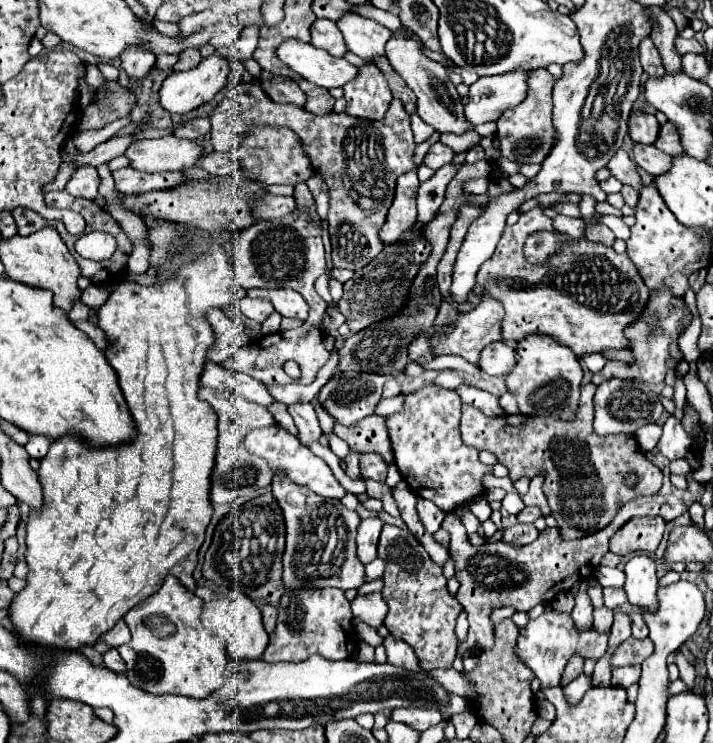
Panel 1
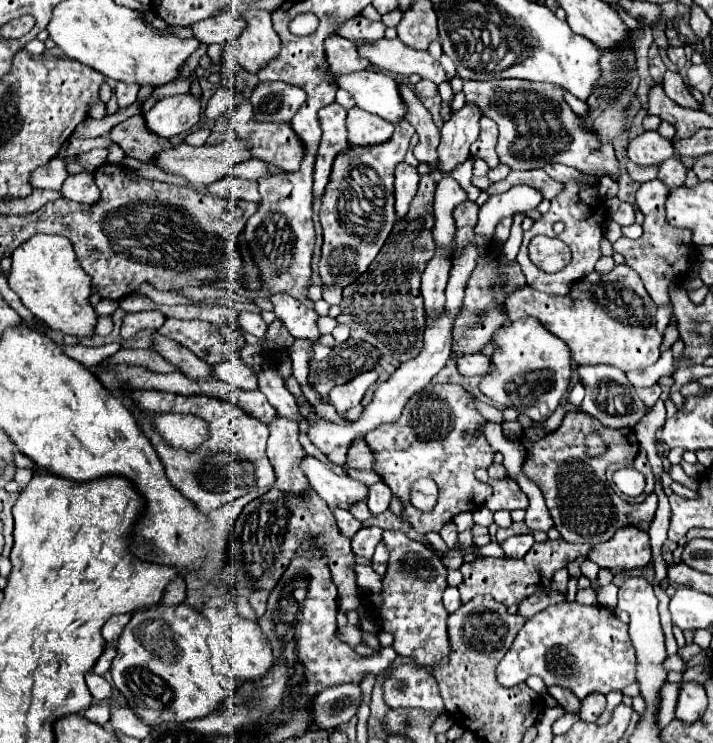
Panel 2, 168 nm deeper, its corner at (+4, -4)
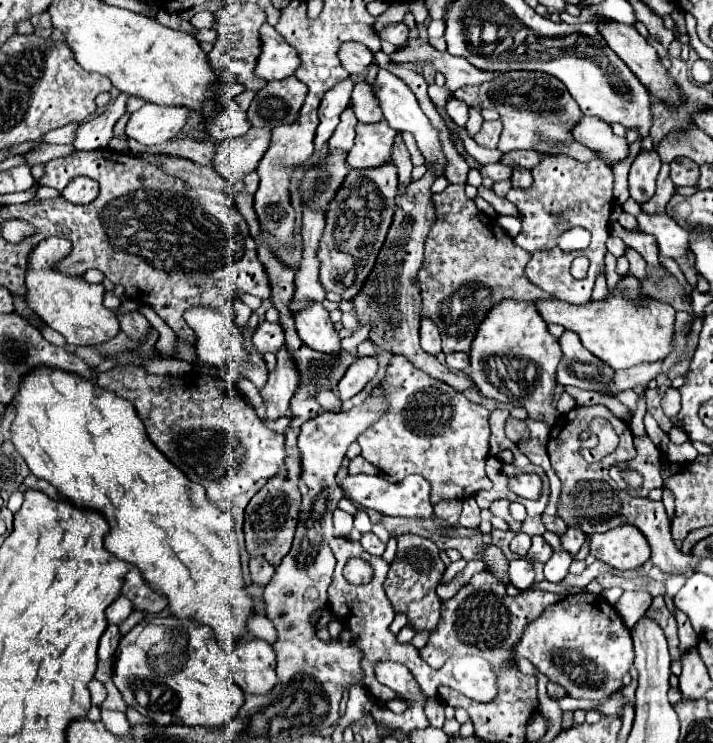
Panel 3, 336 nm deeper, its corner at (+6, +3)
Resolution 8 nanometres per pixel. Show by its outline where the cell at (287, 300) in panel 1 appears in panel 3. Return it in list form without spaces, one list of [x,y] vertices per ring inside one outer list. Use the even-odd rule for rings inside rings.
[[[308,302],[294,314],[294,322],[298,336],[306,346],[326,354],[340,350],[340,336],[334,330],[328,310],[322,306],[322,302]]]

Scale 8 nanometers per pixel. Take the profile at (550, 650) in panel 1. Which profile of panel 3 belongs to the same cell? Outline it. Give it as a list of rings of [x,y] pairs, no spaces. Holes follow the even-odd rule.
[[[586,592],[586,594],[566,596],[554,606],[548,606],[544,614],[536,618],[536,622],[530,622],[530,626],[526,626],[526,632],[518,640],[518,646],[514,646],[514,650],[510,652],[510,662],[516,662],[518,656],[530,660],[548,680],[564,686],[568,696],[602,702],[612,692],[622,690],[622,676],[632,668],[634,650],[632,650],[630,630],[624,626],[616,610],[602,596],[594,596]]]

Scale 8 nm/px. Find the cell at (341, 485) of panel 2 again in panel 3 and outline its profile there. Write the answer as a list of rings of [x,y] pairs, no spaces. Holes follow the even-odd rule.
[[[348,474],[342,482],[338,482],[342,492],[354,502],[364,508],[372,508],[386,516],[420,516],[420,518],[434,518],[434,510],[430,504],[430,482],[420,474],[410,474],[402,482],[392,484],[380,476],[370,474]]]

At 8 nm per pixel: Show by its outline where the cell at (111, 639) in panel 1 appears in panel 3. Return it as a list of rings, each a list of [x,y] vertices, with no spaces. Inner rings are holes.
[[[120,596],[116,602],[112,602],[112,604],[108,606],[108,610],[106,610],[106,618],[108,618],[108,622],[114,622],[114,624],[120,626],[120,624],[130,616],[132,608],[134,608],[132,602]]]

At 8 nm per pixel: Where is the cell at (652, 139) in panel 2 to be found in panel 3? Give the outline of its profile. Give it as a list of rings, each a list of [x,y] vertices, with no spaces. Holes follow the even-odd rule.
[[[640,150],[630,168],[630,196],[636,202],[646,202],[656,190],[660,158],[656,150]]]

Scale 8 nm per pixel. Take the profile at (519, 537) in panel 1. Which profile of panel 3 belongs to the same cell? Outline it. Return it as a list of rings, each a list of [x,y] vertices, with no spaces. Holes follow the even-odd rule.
[[[518,532],[512,538],[512,542],[510,542],[510,550],[516,552],[520,558],[524,558],[526,552],[528,552],[528,548],[530,548],[530,544],[532,544],[532,538],[528,534],[524,534],[524,532]]]

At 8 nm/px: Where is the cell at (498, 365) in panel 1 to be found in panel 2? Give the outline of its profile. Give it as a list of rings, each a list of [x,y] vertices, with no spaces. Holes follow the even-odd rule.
[[[482,353],[478,355],[464,355],[460,359],[456,359],[456,369],[460,375],[464,377],[484,377],[484,373],[488,373],[488,365],[490,359]]]

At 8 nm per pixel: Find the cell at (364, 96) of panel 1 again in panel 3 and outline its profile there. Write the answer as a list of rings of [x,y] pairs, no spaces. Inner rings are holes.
[[[386,120],[374,124],[356,124],[356,140],[348,152],[348,166],[352,168],[372,168],[386,164],[390,160],[390,148],[396,132],[390,130]]]

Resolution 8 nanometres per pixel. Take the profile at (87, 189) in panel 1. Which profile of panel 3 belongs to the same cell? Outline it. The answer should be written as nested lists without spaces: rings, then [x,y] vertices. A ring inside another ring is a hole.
[[[72,178],[62,190],[62,196],[72,204],[90,204],[98,196],[98,182],[90,178]]]

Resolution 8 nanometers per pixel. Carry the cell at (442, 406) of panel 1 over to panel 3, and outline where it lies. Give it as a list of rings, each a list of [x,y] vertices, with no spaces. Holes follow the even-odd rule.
[[[392,356],[388,374],[386,374],[386,396],[390,402],[390,410],[384,418],[372,424],[366,432],[358,436],[358,444],[362,446],[362,458],[374,464],[388,476],[394,476],[398,482],[408,474],[418,472],[432,484],[432,504],[440,500],[464,500],[472,498],[476,492],[492,486],[486,476],[486,458],[490,454],[490,426],[488,426],[488,410],[482,404],[470,402],[462,392],[430,378],[426,372],[414,368],[406,358]]]

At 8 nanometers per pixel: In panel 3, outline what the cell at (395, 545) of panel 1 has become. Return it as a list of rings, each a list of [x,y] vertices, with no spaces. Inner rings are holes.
[[[416,534],[398,536],[398,552],[396,552],[396,560],[390,564],[390,572],[384,582],[384,592],[392,602],[394,612],[406,614],[408,624],[416,632],[422,632],[422,630],[434,632],[438,626],[442,600],[436,594],[436,586],[442,582],[444,570],[446,566],[440,560],[440,550],[430,538],[422,538]]]

